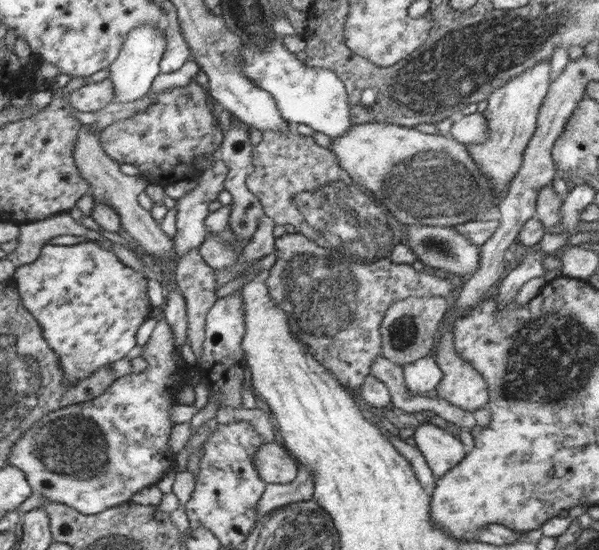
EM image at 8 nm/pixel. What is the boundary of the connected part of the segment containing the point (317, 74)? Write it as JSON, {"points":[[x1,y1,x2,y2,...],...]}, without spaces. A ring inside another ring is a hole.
{"points":[[280,37,265,46,243,46,240,48,244,76,265,90,274,99,280,116,292,125,306,124,314,132,326,134,328,138,342,137,351,128,350,103,344,81,334,71,321,68,306,68,286,52]]}

